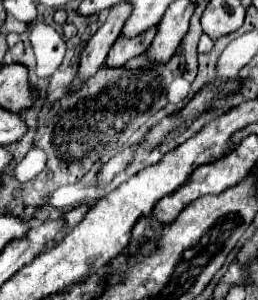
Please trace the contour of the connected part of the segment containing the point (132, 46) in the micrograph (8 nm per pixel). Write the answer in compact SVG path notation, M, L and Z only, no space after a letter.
M152 27L150 31L146 31L144 35L138 35L134 39L118 37L118 41L112 45L104 65L106 67L124 67L124 63L128 63L130 59L138 57L140 53L144 53L150 47L154 35L156 35L156 27Z

